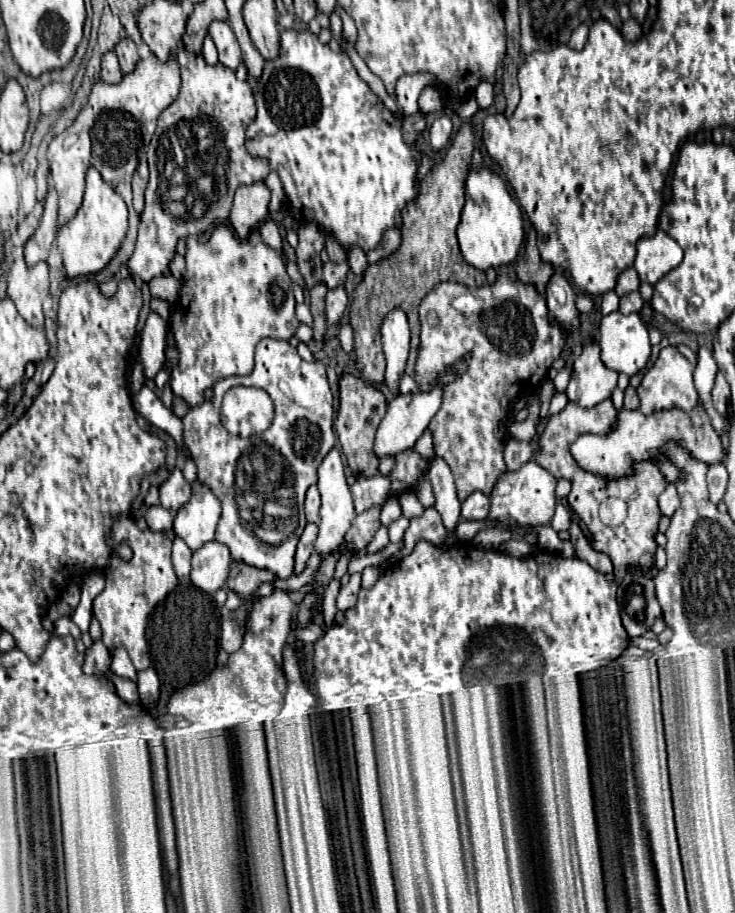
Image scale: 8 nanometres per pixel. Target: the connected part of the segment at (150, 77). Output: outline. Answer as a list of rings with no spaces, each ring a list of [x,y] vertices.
[[[171,52],[169,60],[159,68],[157,62],[139,62],[119,84],[105,84],[101,80],[93,84],[87,108],[83,106],[75,122],[65,132],[57,134],[47,150],[51,178],[59,194],[59,226],[67,224],[77,214],[89,166],[95,166],[109,184],[115,184],[137,170],[139,154],[147,152],[157,118],[177,98],[179,84],[177,52]]]

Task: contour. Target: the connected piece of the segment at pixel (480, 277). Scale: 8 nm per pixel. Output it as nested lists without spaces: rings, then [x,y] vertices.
[[[465,122],[459,132],[455,134],[453,144],[447,148],[445,158],[439,160],[431,172],[421,180],[419,196],[413,200],[403,212],[403,242],[399,250],[389,256],[385,262],[379,262],[375,266],[369,266],[365,270],[363,280],[353,292],[353,300],[349,306],[351,326],[355,330],[355,348],[357,348],[357,366],[363,370],[363,376],[371,382],[381,382],[383,378],[383,352],[379,342],[379,322],[377,312],[389,312],[389,308],[401,308],[409,316],[411,326],[411,356],[405,368],[405,374],[413,374],[413,364],[417,360],[417,348],[419,348],[419,320],[417,320],[417,308],[421,300],[427,296],[427,292],[445,280],[461,282],[469,288],[483,286],[485,272],[469,266],[457,246],[455,228],[459,226],[459,214],[465,204],[465,178],[471,168],[473,150],[479,144],[477,140],[477,126],[475,122]]]

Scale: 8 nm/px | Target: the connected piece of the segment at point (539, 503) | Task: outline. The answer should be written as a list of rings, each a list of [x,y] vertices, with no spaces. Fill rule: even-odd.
[[[529,462],[515,472],[501,474],[491,492],[489,520],[497,520],[509,528],[547,526],[555,512],[555,484],[557,480],[537,462]]]

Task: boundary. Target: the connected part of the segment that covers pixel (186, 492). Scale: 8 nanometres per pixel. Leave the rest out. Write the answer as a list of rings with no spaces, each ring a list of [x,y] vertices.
[[[173,470],[171,476],[161,484],[159,488],[159,498],[161,498],[161,506],[175,512],[179,510],[191,496],[191,484],[183,478],[181,470]]]

